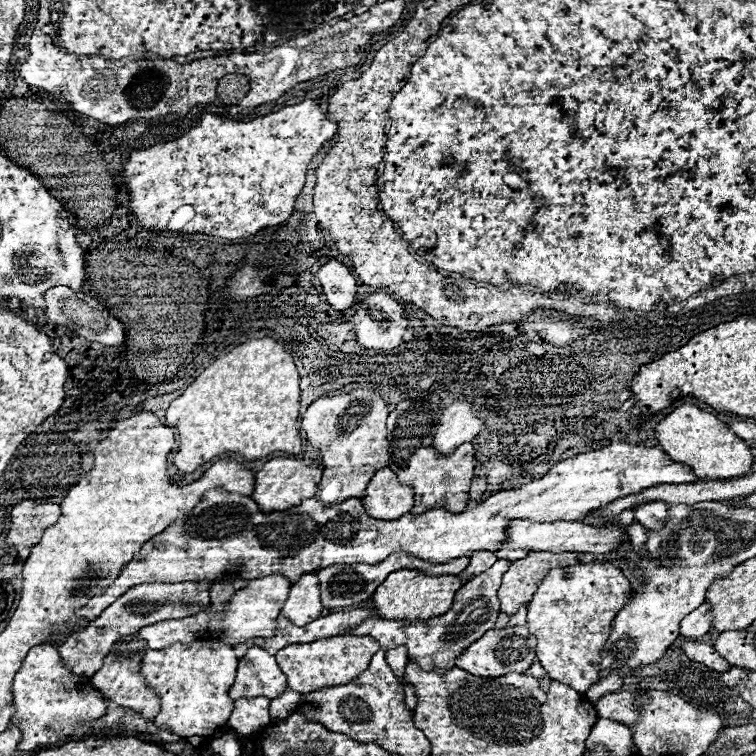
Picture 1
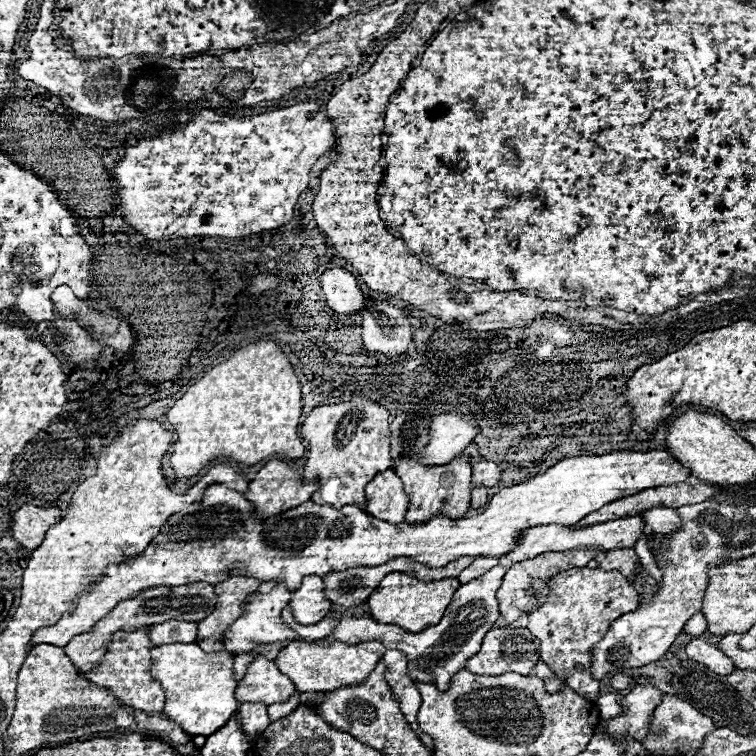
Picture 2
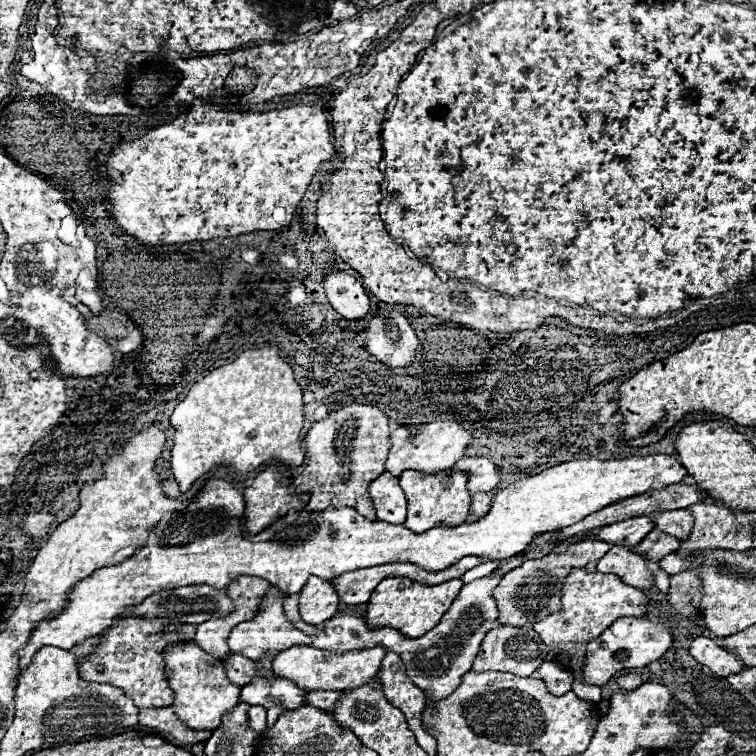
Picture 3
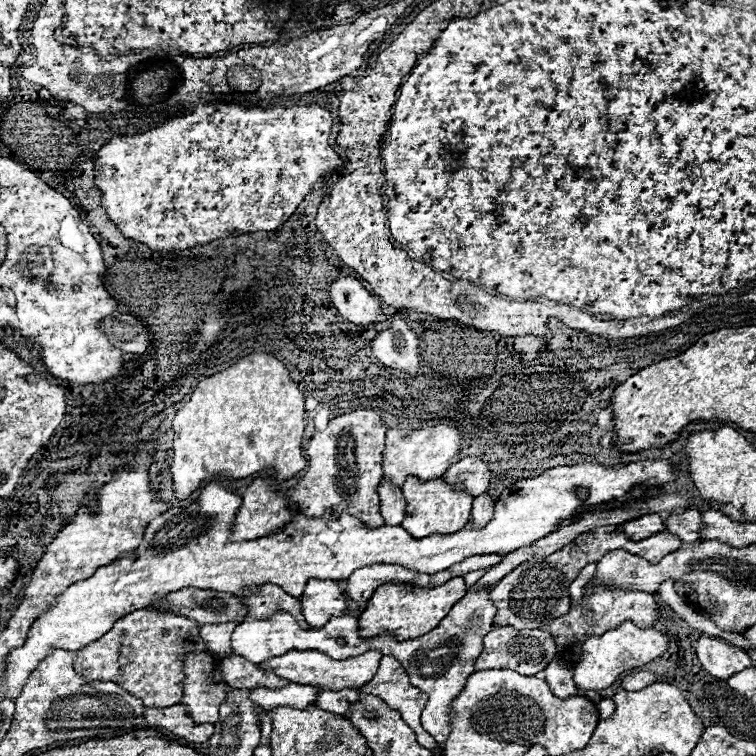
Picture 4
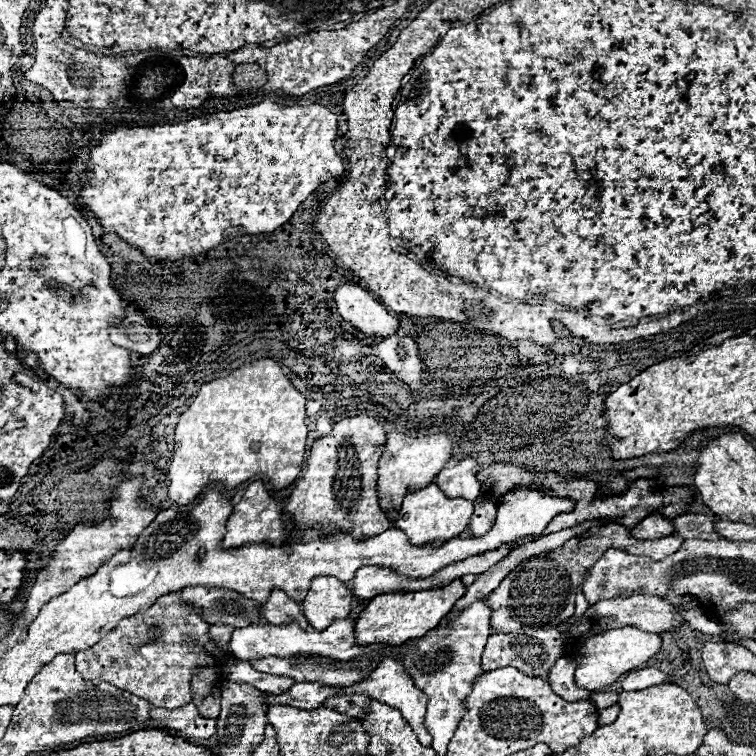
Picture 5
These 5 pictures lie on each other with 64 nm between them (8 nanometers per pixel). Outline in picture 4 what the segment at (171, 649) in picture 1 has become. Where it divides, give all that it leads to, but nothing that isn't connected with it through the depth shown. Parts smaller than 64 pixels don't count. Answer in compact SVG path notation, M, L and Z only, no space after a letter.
M190 652L190 654L184 654L182 670L184 670L184 680L182 680L184 694L182 694L180 704L186 706L188 716L196 724L216 724L218 722L218 710L230 692L230 686L222 678L220 664L212 656L208 656L206 652Z

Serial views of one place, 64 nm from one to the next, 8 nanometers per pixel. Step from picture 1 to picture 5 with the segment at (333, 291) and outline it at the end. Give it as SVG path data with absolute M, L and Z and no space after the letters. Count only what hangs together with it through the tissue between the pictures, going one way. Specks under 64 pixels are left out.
M352 280L340 284L334 290L334 302L340 316L364 334L384 338L394 334L398 328L398 320L386 312L384 304L380 304L370 292Z

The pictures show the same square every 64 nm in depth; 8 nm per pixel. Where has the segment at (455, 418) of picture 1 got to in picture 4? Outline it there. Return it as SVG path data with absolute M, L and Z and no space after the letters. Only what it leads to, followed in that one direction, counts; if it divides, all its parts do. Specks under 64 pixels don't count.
M438 424L424 430L388 430L386 448L384 448L384 478L390 478L396 486L402 486L406 476L416 476L426 482L426 478L440 478L452 464L452 459L458 454L463 443L459 429L446 424Z

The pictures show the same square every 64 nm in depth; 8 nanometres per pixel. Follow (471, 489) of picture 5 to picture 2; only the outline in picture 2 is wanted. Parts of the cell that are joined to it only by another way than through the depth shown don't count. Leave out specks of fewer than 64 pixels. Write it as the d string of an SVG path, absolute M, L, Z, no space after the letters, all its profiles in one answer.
M472 458L472 486L496 486L502 476L502 466L484 460L484 458Z

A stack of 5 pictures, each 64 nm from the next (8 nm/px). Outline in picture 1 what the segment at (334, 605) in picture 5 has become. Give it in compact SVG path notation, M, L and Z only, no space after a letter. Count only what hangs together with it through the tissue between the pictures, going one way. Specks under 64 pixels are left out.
M302 574L298 582L290 586L288 598L282 606L282 614L296 626L304 626L314 618L320 618L324 606L320 602L318 578L314 574Z

